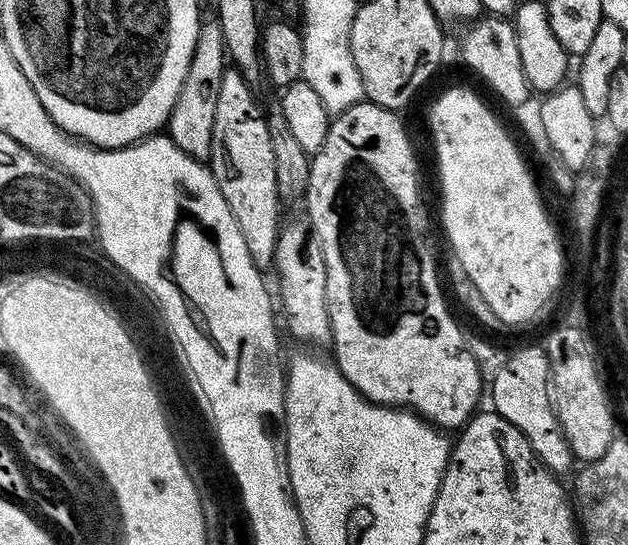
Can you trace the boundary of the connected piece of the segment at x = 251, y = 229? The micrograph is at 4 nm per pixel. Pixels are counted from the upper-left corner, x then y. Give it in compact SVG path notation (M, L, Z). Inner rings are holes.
M225 68L214 114L210 168L222 191L222 199L226 199L234 215L234 223L238 223L238 231L242 231L242 239L246 239L250 259L254 259L254 263L264 271L276 259L276 244L282 228L282 204L275 181L274 148L267 131L265 110L261 102L256 102L252 89L250 82L234 68Z

